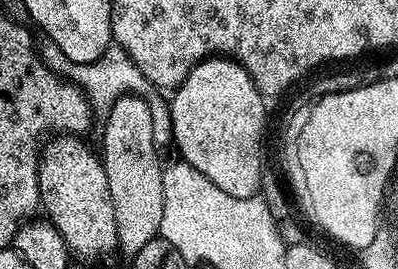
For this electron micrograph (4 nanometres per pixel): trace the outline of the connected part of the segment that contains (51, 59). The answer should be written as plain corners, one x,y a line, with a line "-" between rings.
48,42
42,43
39,48
41,57
45,60
45,65
53,69
54,72
64,74
85,91
85,97
89,99
89,105
94,110
108,110
116,100
125,93
133,93
136,96
148,98
151,118
153,119
153,140
158,146
168,145
173,139
173,127
169,117
169,105
163,99
160,100
154,94
155,89
150,84
149,79
141,73
139,66
131,62
131,58
119,47
110,47
108,52
101,55
95,62
90,64
72,64
68,58
61,53
58,48

